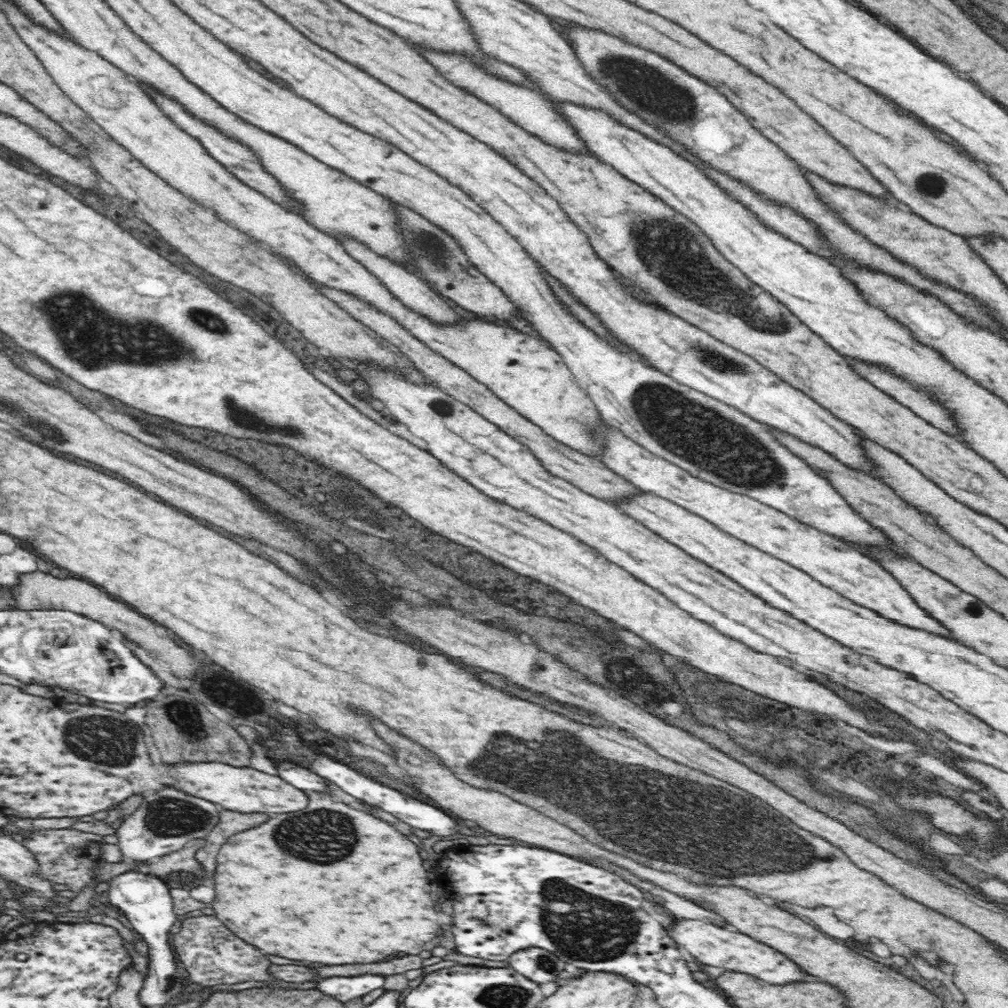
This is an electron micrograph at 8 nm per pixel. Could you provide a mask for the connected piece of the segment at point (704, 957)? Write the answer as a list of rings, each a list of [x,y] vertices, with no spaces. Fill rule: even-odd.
[[[672,920],[670,928],[666,929],[666,935],[674,940],[675,944],[680,944],[696,958],[697,962],[702,962],[706,966],[716,966],[716,968],[726,968],[732,972],[744,972],[744,975],[756,976],[768,984],[792,984],[794,980],[806,982],[812,980],[812,976],[806,976],[800,972],[796,964],[790,964],[786,956],[780,952],[774,952],[774,948],[761,944],[753,940],[751,936],[738,932],[732,932],[729,928],[720,928],[719,926],[700,920]]]

